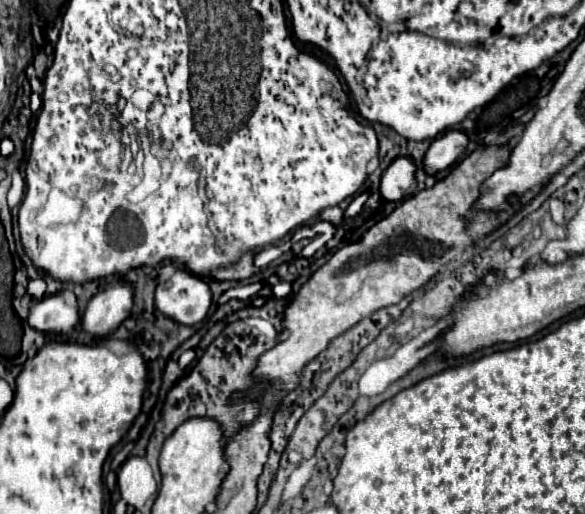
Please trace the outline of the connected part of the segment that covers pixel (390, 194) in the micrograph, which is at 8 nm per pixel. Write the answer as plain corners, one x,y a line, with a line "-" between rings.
398,157
382,175
380,199
390,203
404,199
408,187
414,185
414,173
416,165
408,157

